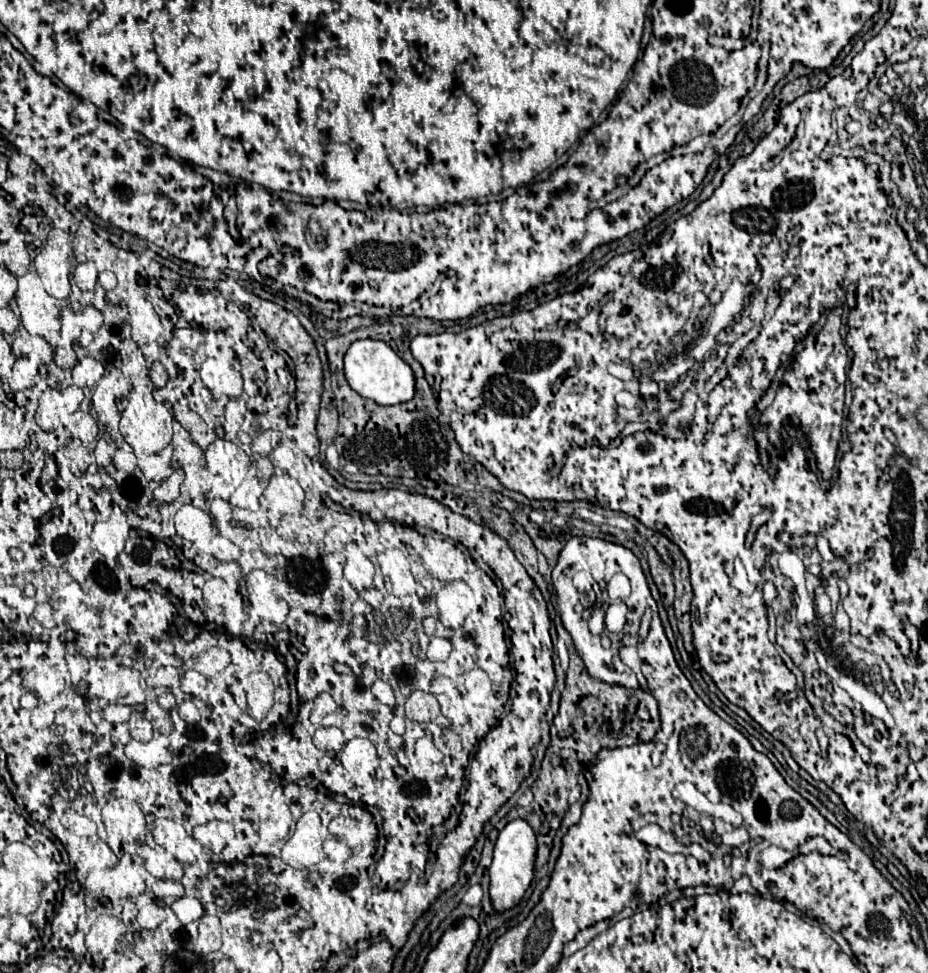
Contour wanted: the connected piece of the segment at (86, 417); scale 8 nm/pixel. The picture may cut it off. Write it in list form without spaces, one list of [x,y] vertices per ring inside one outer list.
[[[78,410],[71,415],[73,423],[79,423],[77,433],[72,433],[72,438],[78,438],[81,443],[90,444],[98,439],[98,427],[95,420],[87,411]]]

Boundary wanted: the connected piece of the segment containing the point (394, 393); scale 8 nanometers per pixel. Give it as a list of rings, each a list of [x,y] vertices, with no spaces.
[[[357,340],[345,354],[345,378],[349,386],[363,398],[375,400],[377,404],[403,404],[415,394],[415,376],[407,362],[403,362],[393,348],[383,340]]]

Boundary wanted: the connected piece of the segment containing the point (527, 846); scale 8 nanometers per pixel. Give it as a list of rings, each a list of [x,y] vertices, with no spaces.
[[[513,820],[501,830],[494,846],[493,860],[489,868],[489,894],[496,912],[510,910],[523,898],[533,878],[535,862],[535,834],[529,824],[513,824]]]

